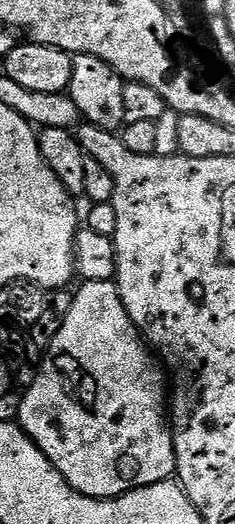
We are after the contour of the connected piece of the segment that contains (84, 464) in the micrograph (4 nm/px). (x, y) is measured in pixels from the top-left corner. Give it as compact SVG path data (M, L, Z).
M114 281L83 282L80 287L75 290L73 308L69 308L69 312L59 326L57 336L53 336L53 340L44 351L45 358L43 362L40 361L36 376L26 391L27 399L25 397L22 399L17 411L17 422L31 437L36 448L55 465L60 476L78 494L83 494L87 498L122 498L131 490L139 490L143 486L166 482L175 474L175 445L171 439L169 425L169 382L165 377L164 367L157 361L156 355L149 349L143 335L133 324L129 312L125 312L125 304L119 295L118 285Z

